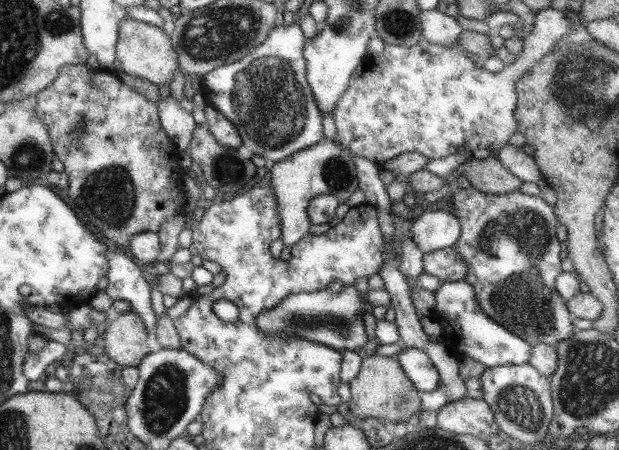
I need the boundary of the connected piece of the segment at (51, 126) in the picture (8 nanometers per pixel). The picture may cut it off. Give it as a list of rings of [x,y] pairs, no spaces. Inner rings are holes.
[[[92,60],[72,65],[63,65],[59,68],[59,76],[45,89],[38,92],[37,105],[34,111],[39,115],[39,118],[44,122],[44,125],[48,128],[52,147],[56,156],[64,164],[64,172],[67,174],[69,180],[69,196],[75,200],[77,208],[85,212],[85,216],[113,242],[117,242],[119,248],[127,249],[128,242],[131,241],[132,236],[135,233],[140,232],[158,232],[161,223],[170,216],[177,213],[183,213],[186,208],[186,200],[184,195],[184,188],[181,185],[181,180],[187,175],[187,172],[179,164],[181,153],[177,150],[175,143],[171,140],[171,137],[163,130],[160,123],[158,104],[149,100],[146,96],[135,92],[135,89],[131,90],[117,75],[115,72],[102,70]],[[76,126],[84,126],[82,130],[84,133],[80,137],[72,137],[72,132]]]

